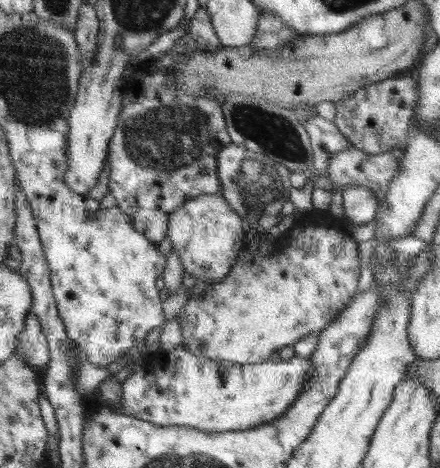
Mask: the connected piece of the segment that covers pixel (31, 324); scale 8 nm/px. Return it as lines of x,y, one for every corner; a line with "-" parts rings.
30,310
26,315
24,328
17,336
16,354
21,354
25,364
38,369
50,362
49,346
46,335
36,320
36,315

